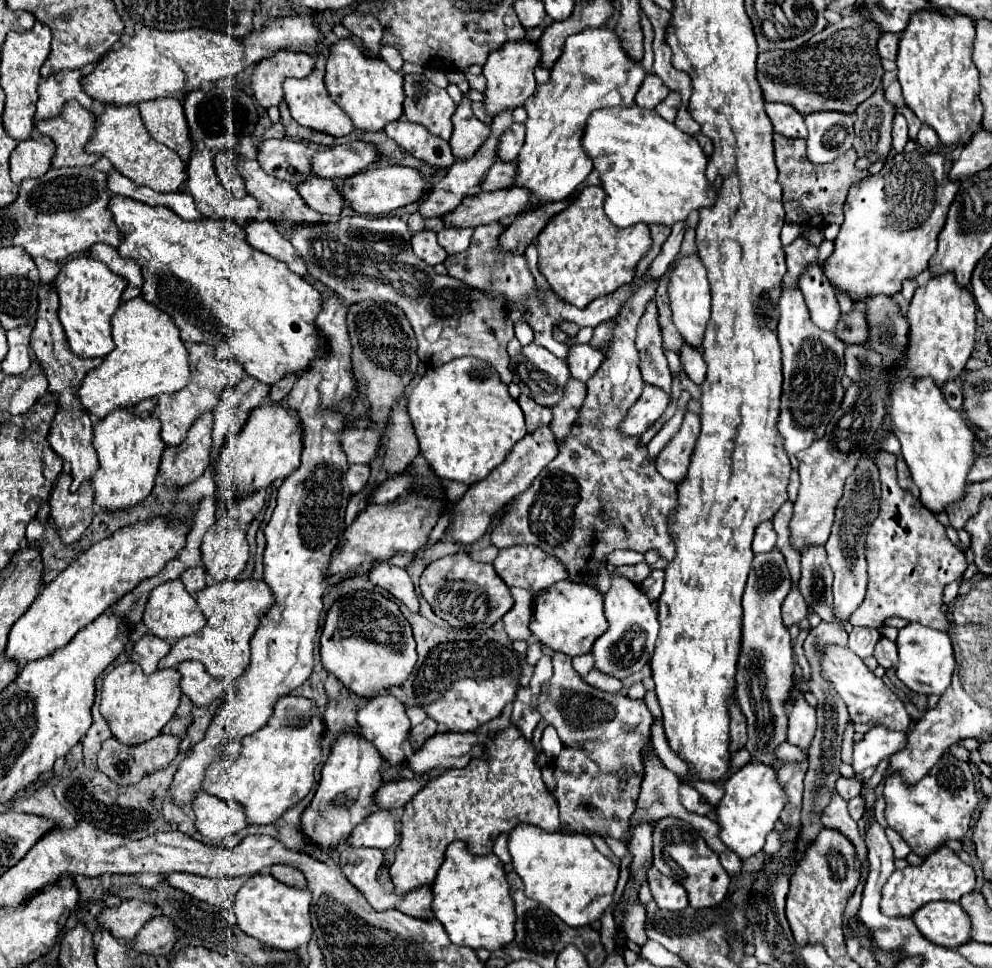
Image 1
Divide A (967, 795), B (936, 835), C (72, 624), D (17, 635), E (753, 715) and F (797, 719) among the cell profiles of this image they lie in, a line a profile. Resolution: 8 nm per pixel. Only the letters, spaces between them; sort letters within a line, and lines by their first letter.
A B
C D
E
F

